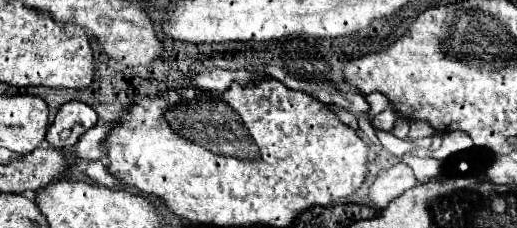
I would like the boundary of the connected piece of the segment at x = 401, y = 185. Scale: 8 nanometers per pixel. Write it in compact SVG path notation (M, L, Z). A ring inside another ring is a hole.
M397 163L387 171L381 171L375 179L375 183L369 189L367 205L373 205L377 209L385 209L389 201L403 195L407 189L415 187L417 179L413 175L413 169L407 163Z

